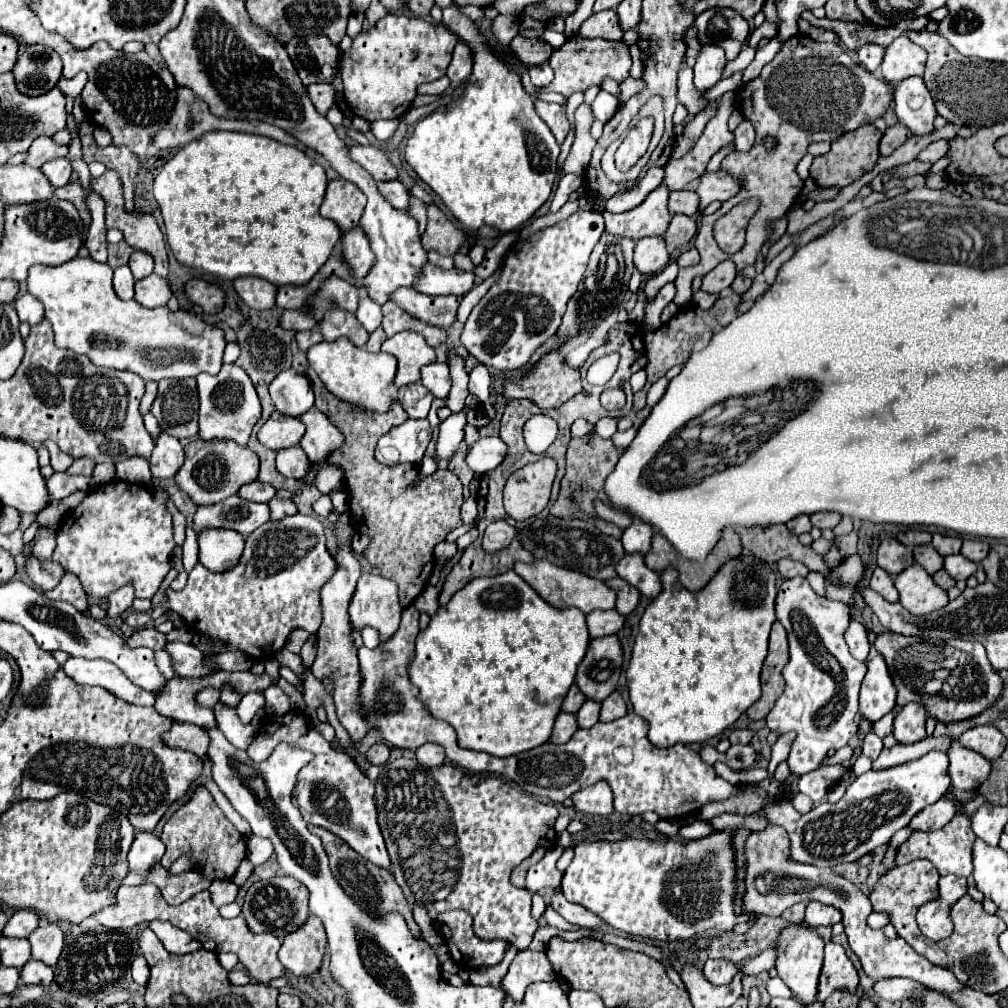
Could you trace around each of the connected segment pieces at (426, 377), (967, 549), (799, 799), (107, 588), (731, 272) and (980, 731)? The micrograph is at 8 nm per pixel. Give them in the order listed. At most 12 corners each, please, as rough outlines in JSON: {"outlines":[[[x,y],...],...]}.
{"outlines":[[[446,363],[422,367],[420,383],[438,399],[450,391]],[[966,539],[962,555],[974,563],[988,557],[990,545],[986,541]],[[799,793],[791,801],[801,814],[808,813],[814,805],[807,795]],[[114,479],[58,529],[52,561],[96,603],[150,599],[176,547],[170,495]],[[726,259],[702,279],[702,291],[720,295],[736,277]],[[988,725],[958,737],[966,749],[998,759],[1006,749],[1004,735]]]}

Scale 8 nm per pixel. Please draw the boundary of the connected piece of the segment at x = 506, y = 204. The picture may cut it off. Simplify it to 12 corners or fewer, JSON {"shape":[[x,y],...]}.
{"shape":[[458,9],[474,73],[416,123],[406,163],[462,227],[510,233],[560,145]]}

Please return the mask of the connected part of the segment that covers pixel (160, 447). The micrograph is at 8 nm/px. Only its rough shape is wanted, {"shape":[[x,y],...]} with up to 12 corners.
{"shape":[[160,433],[150,457],[156,479],[172,479],[184,463],[178,439]]}

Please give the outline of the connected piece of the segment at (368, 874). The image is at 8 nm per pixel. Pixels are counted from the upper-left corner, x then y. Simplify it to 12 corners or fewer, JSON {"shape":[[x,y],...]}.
{"shape":[[308,825],[322,839],[340,887],[372,917],[392,911],[410,933],[420,927],[392,871],[364,861],[340,837]]}

